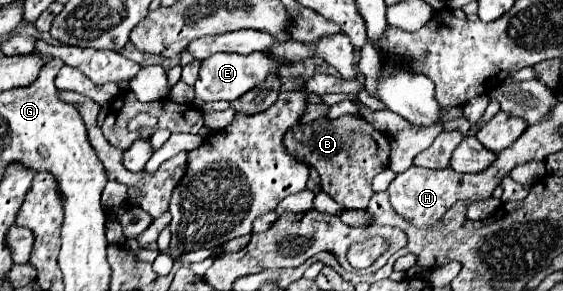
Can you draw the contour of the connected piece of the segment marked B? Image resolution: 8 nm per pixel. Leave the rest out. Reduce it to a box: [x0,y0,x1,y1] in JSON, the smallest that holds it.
[285,115,389,209]

